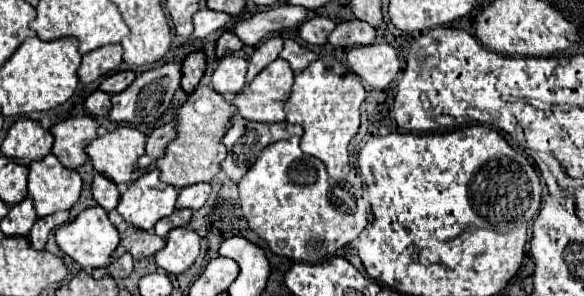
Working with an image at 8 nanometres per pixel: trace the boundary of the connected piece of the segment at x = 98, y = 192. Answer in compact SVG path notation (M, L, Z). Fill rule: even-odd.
M95 174L95 178L93 178L93 198L97 200L97 204L101 208L113 210L119 202L119 192L109 178L105 178L103 174Z

